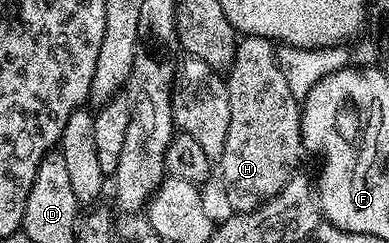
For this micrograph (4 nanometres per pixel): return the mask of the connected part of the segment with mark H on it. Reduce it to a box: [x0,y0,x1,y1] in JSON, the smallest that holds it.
[216,35,303,211]

